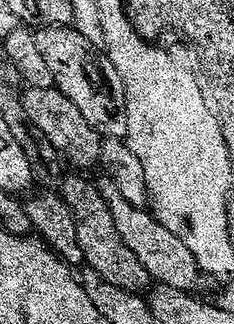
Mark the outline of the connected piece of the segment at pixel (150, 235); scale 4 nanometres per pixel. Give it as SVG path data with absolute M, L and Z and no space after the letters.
M101 178L96 181L96 186L107 202L107 210L111 210L111 218L115 220L115 230L119 230L119 238L123 238L123 246L127 246L127 250L132 250L135 258L143 262L143 270L147 270L150 281L184 292L197 290L203 281L203 273L185 243L174 232L167 230L167 226L159 223L148 207L131 206L131 202L127 202L127 198L115 190L115 182Z

